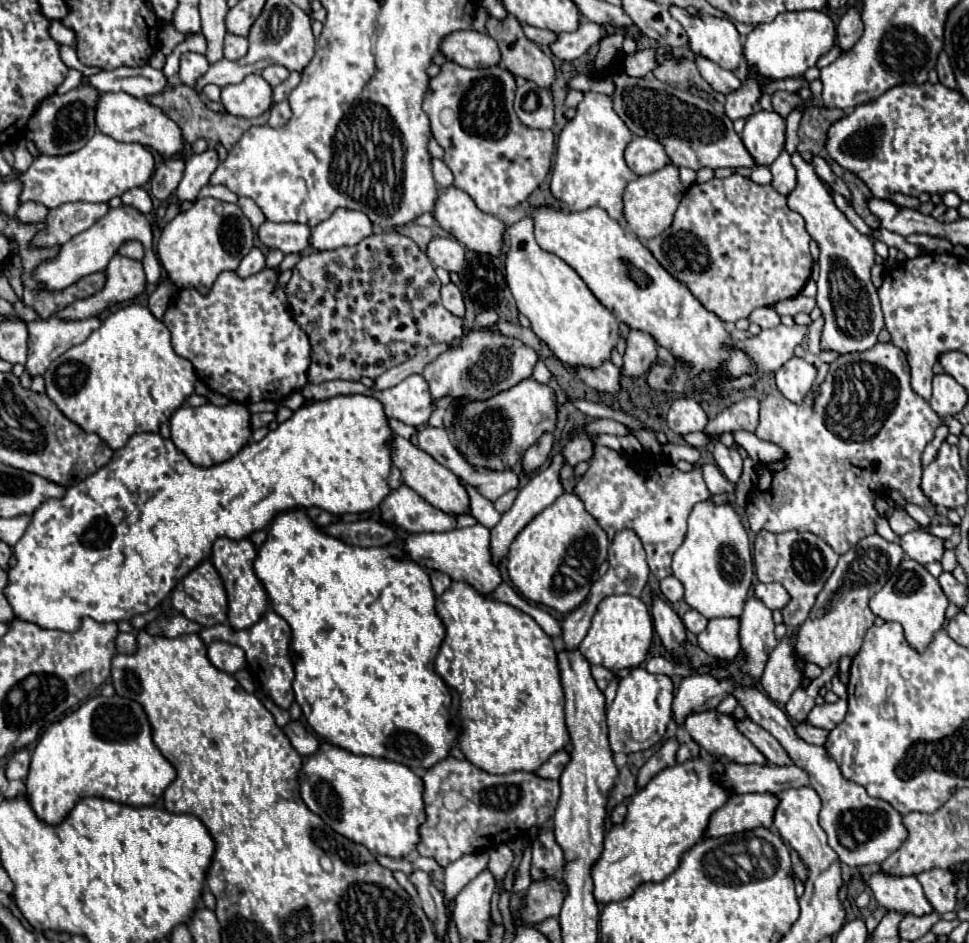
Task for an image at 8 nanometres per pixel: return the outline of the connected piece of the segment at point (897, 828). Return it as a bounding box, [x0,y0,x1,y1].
[734,684,908,868]

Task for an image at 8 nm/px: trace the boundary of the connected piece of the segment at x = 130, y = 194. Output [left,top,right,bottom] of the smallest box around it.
[122,188,152,214]

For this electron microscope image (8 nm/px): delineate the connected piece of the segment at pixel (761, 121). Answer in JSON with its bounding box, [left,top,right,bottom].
[742,110,784,166]

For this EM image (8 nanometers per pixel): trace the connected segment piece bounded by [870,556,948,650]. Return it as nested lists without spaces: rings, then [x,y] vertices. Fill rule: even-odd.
[[[908,556],[902,560],[886,586],[870,598],[870,610],[886,622],[898,622],[904,628],[904,638],[908,646],[912,646],[914,650],[926,650],[930,646],[936,630],[942,630],[946,608],[948,598],[942,592],[938,580],[922,564],[912,562],[912,558]]]

